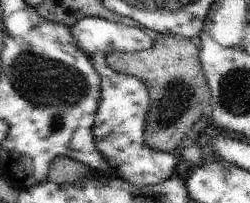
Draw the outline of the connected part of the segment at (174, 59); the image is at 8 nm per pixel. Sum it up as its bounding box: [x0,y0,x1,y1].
[107,34,212,153]

